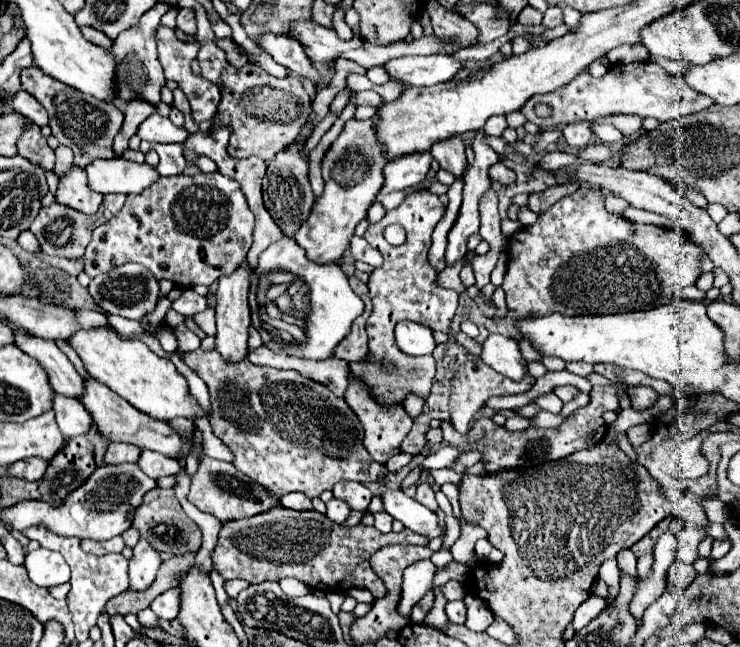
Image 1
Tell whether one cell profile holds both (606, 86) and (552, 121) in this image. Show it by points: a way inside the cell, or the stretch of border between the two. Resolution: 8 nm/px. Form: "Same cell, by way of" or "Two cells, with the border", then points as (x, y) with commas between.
Same cell, by way of (568, 113)

